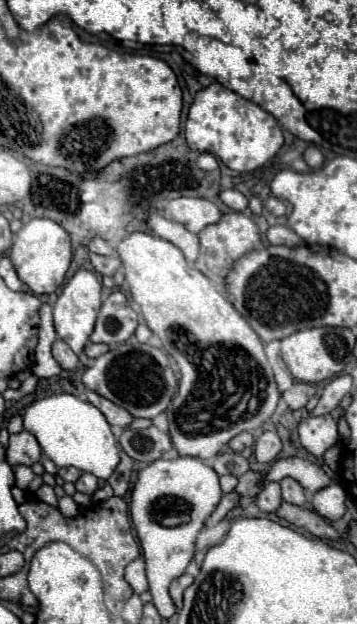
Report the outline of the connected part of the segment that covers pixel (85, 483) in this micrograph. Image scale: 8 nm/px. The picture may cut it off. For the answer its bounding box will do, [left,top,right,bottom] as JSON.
[76,473,98,495]

